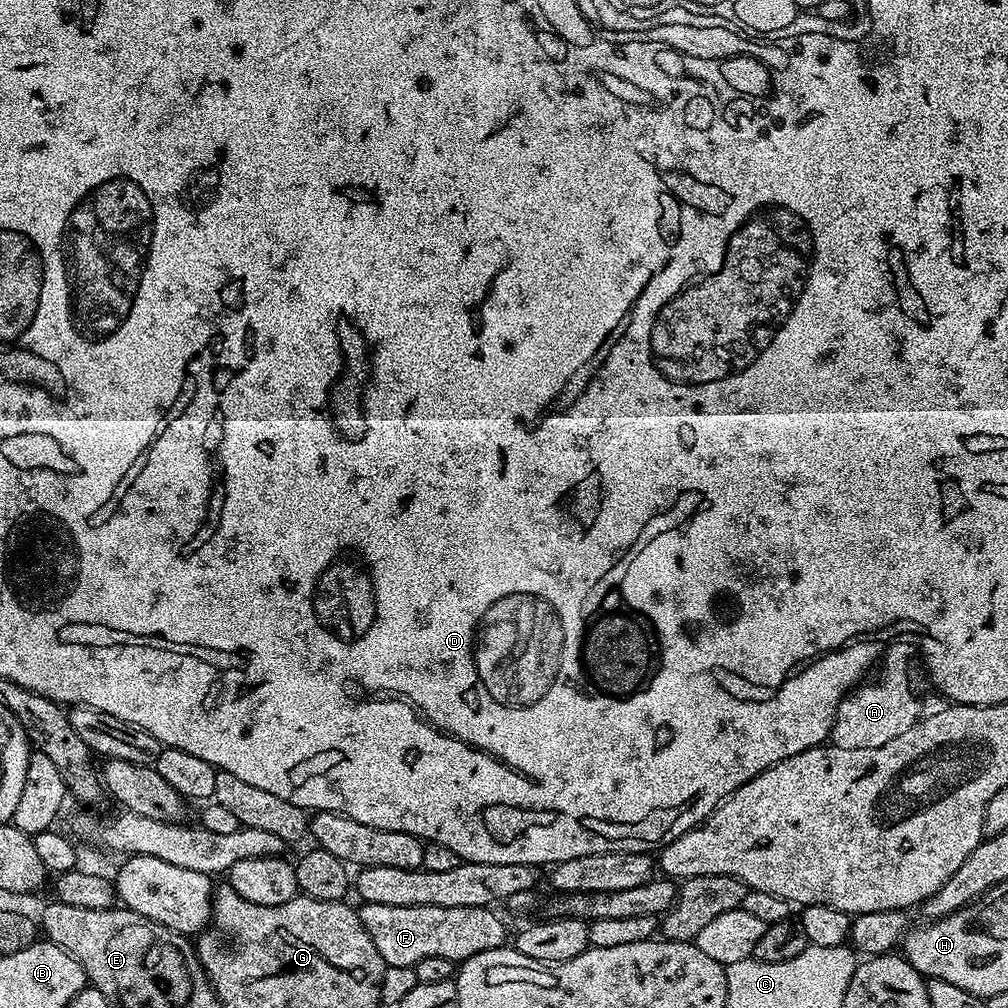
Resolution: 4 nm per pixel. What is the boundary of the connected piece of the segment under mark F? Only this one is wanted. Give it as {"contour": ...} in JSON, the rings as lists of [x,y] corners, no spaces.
{"contour":[[[382,902],[373,904],[361,903],[358,908],[362,918],[362,926],[366,926],[366,934],[378,946],[378,954],[382,954],[387,966],[406,966],[411,968],[422,958],[446,958],[453,962],[463,962],[474,954],[482,954],[486,950],[505,947],[508,932],[500,921],[499,911],[478,906],[382,906]]]}

